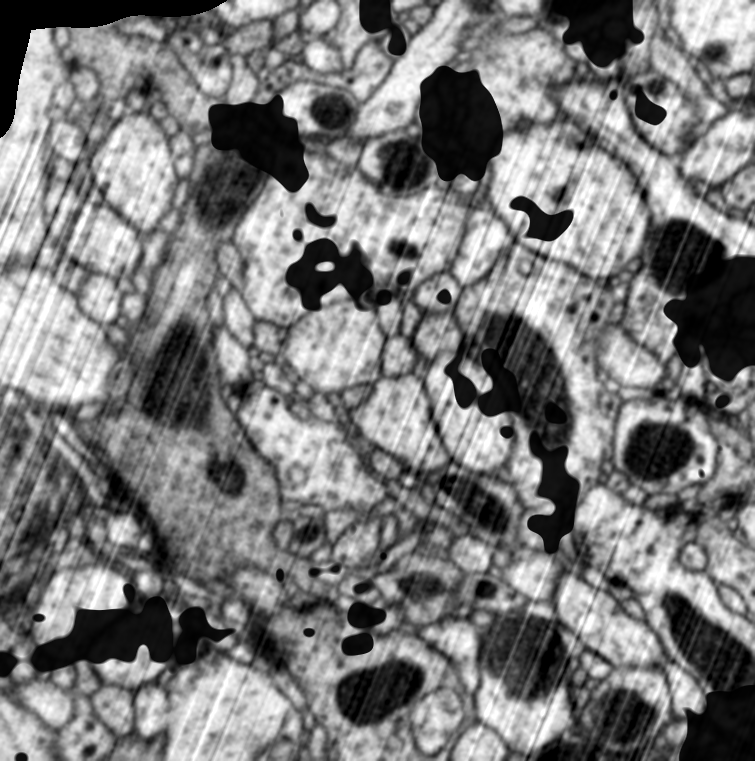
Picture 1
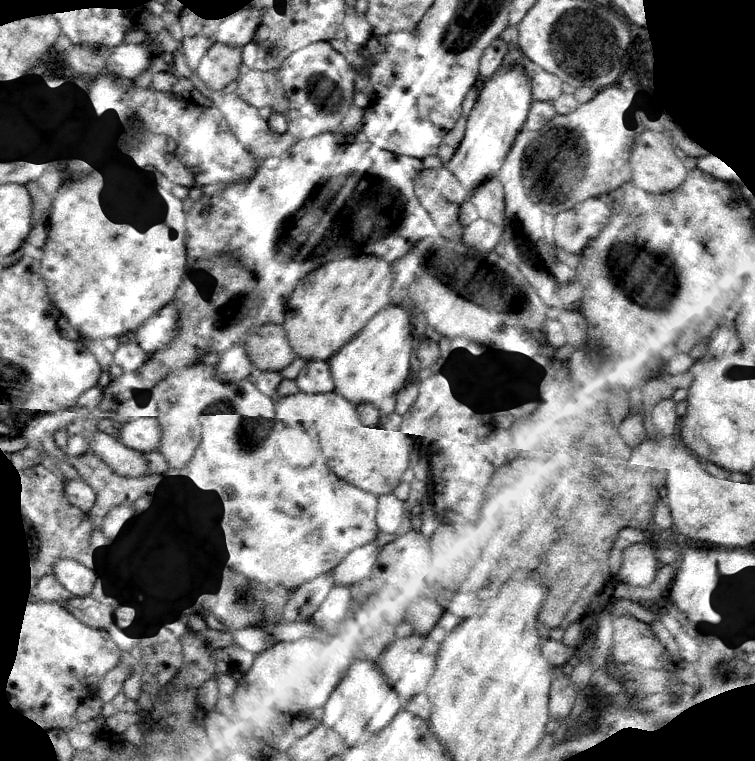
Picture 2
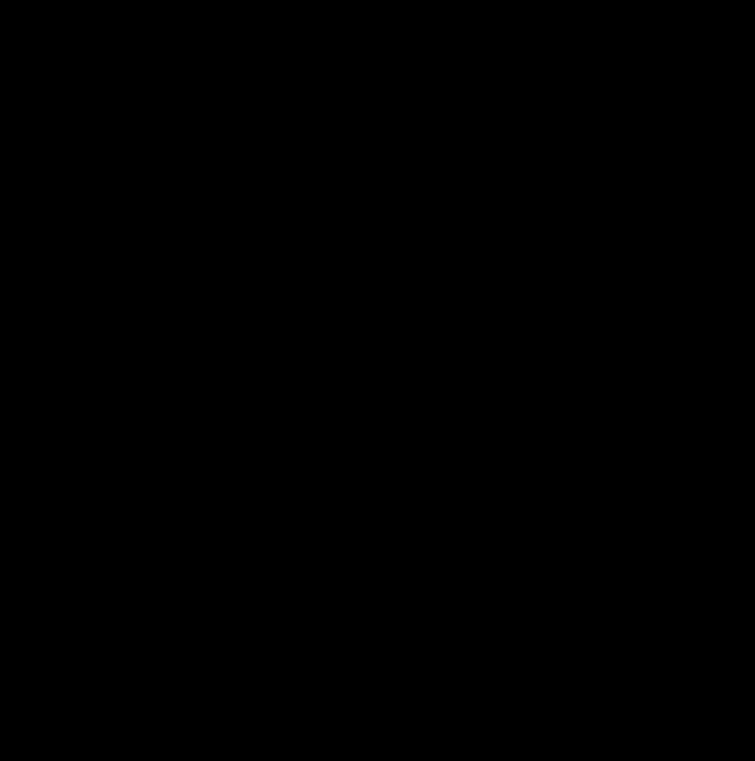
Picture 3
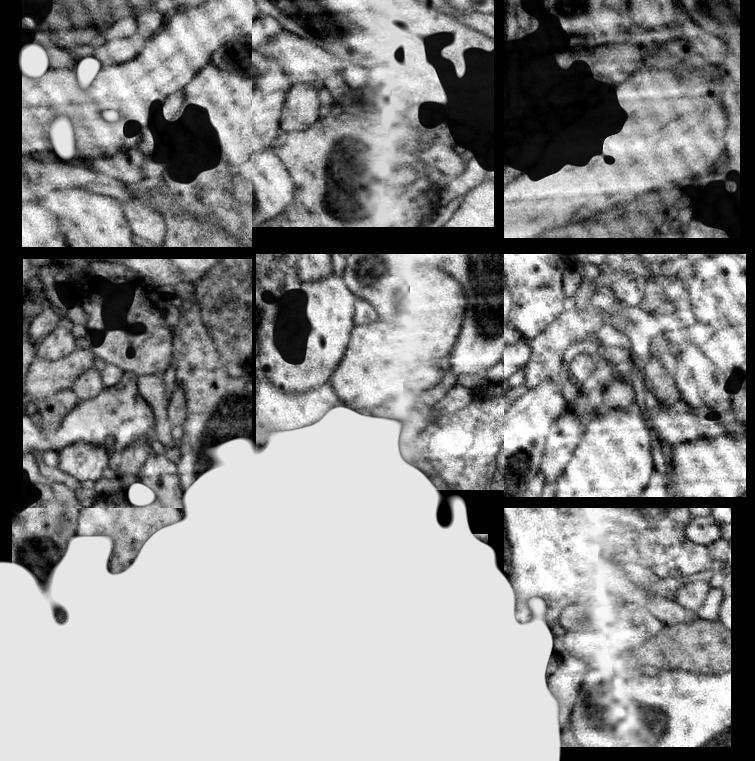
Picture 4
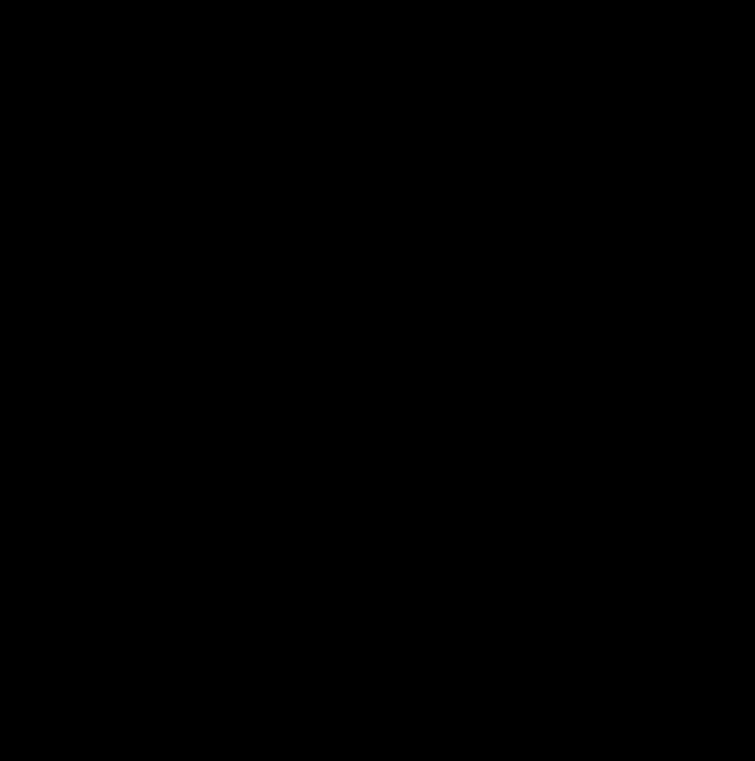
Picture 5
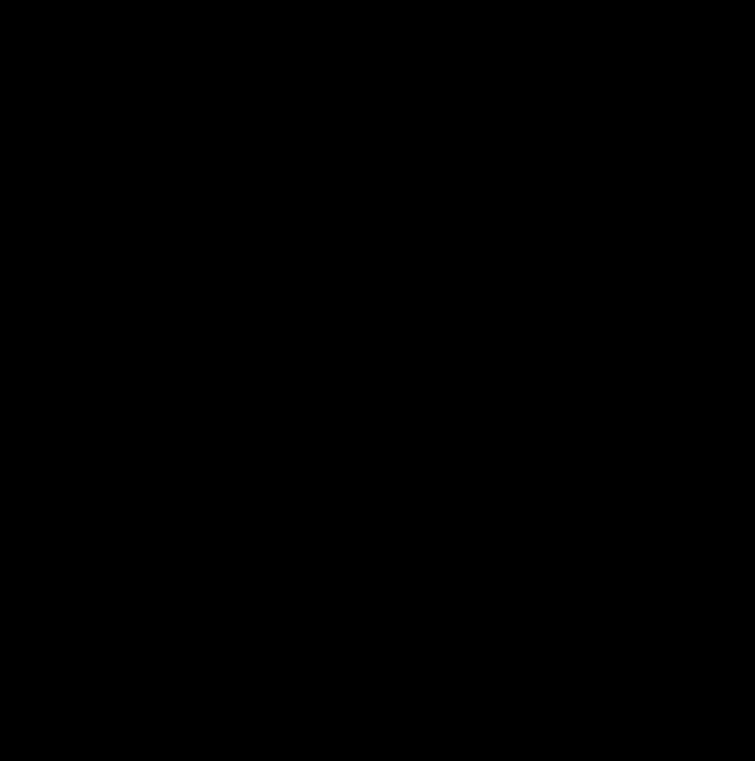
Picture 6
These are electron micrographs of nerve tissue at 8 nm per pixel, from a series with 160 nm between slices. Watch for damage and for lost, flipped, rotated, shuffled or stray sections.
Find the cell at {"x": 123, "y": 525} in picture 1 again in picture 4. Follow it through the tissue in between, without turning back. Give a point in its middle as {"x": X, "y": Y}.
{"x": 112, "y": 53}

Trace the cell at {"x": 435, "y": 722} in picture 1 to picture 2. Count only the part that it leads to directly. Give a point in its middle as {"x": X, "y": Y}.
{"x": 573, "y": 226}

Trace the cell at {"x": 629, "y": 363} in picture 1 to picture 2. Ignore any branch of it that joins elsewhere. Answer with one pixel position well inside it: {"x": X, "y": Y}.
{"x": 244, "y": 119}

